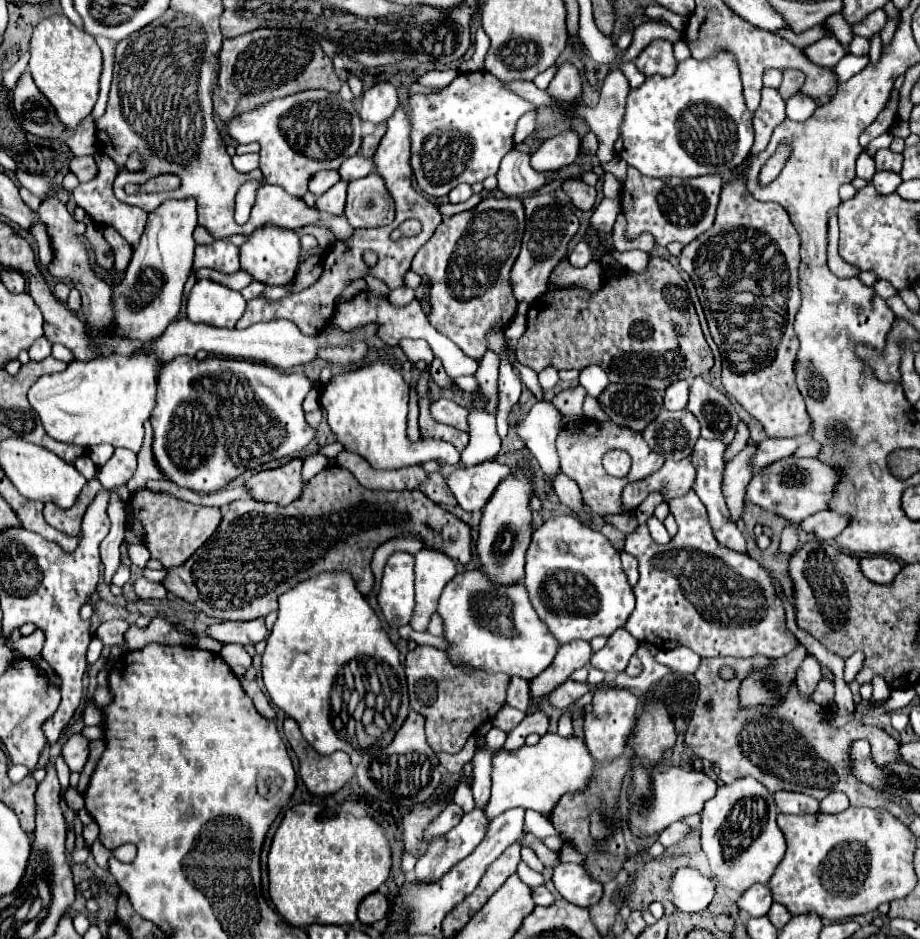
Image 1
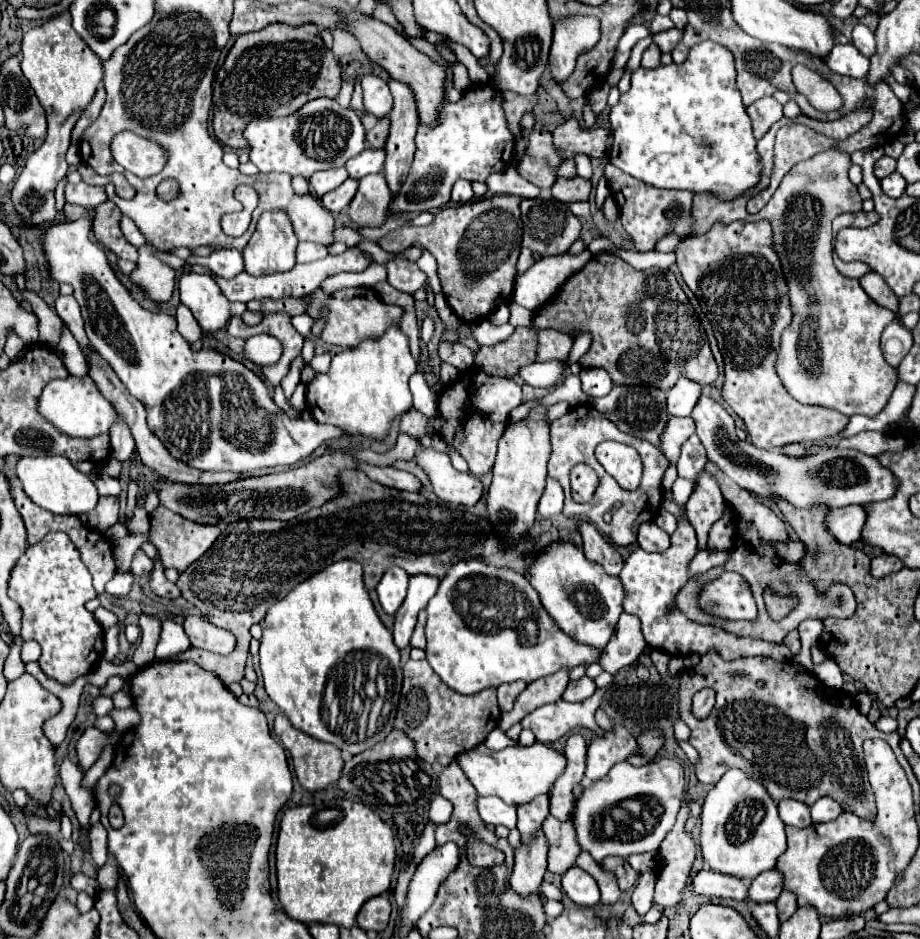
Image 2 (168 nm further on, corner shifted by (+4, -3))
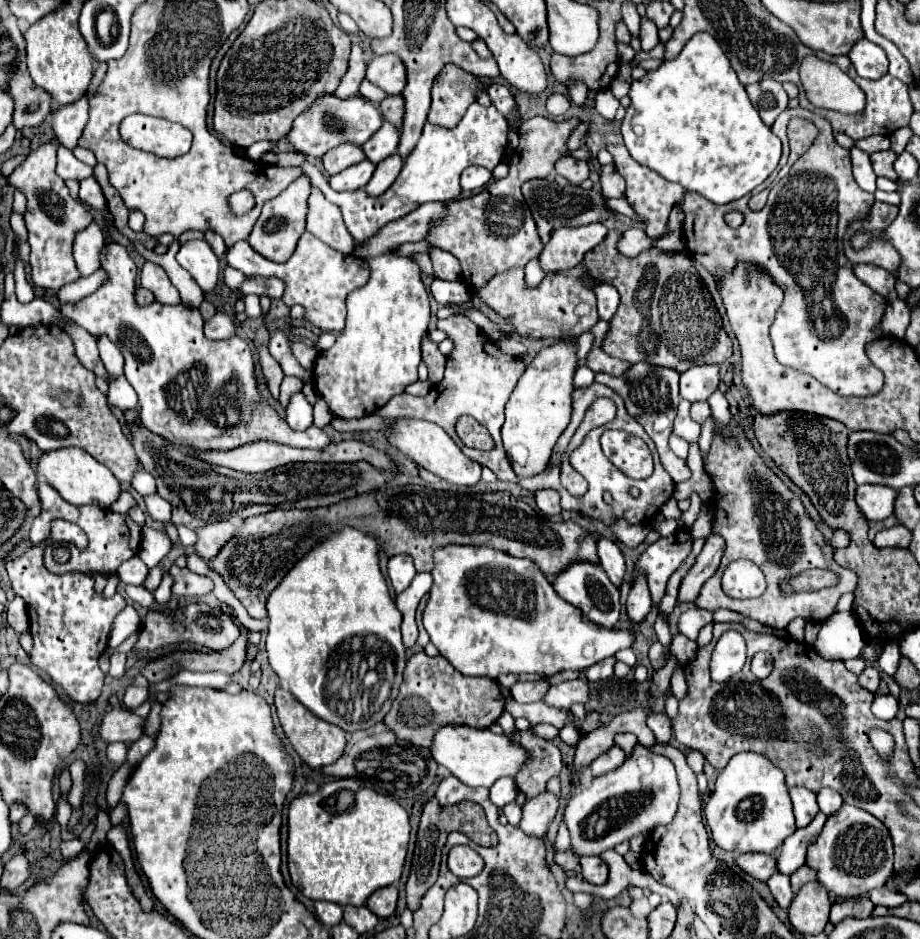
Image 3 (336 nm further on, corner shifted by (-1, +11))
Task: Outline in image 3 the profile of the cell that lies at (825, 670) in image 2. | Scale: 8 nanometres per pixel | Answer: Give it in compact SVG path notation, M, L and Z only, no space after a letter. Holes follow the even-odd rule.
M836 612L828 620L822 622L818 638L814 642L816 652L822 658L834 660L850 660L858 658L862 646L866 644L866 636L854 612Z

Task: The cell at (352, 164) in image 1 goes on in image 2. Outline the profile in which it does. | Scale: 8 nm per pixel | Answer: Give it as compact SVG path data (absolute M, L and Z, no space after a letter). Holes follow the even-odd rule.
M367 148L363 150L359 156L351 158L345 168L349 172L351 178L359 180L363 176L369 176L369 174L377 174L383 170L383 162L385 162L385 152L383 150L377 150L377 148Z

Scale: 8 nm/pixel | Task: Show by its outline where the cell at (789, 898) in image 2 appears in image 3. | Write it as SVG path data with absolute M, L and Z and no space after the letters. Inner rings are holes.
M802 866L800 870L796 870L796 872L790 876L790 882L792 882L792 892L794 892L794 896L798 894L798 890L800 890L804 884L812 882L814 878L816 878L816 872L814 872L812 868L808 868L808 866Z

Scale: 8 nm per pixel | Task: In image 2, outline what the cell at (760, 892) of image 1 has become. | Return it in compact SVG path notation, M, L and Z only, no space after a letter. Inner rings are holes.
M771 868L759 874L749 886L751 902L773 902L783 892L783 874L777 868Z

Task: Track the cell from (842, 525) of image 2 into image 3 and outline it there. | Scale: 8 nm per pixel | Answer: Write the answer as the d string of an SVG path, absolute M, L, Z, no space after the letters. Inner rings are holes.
M864 484L856 490L856 504L868 522L886 520L892 514L896 490L878 484Z

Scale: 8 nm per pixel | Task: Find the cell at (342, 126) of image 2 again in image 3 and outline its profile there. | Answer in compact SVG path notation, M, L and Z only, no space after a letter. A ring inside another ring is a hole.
M328 94L328 96L316 98L316 102L312 102L312 106L308 106L308 110L304 110L304 114L300 114L292 122L292 130L286 134L286 140L288 144L292 144L296 152L320 158L328 150L344 142L362 146L382 126L382 122L384 122L382 114L366 98L356 96L356 98L342 100L342 98L336 98L334 94Z

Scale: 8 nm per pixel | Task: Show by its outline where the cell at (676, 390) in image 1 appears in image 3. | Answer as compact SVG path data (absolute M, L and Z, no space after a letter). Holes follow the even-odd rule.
M694 366L680 374L680 398L688 402L706 400L718 388L718 366Z

